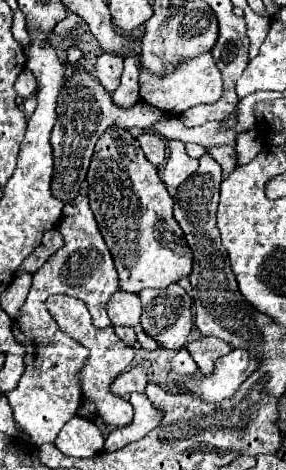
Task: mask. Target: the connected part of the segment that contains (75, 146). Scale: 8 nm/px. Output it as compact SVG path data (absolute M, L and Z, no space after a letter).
M75 68L73 74L63 82L63 92L59 92L59 104L57 104L57 122L51 130L51 148L53 148L53 176L51 176L51 194L57 200L63 200L63 204L71 204L75 196L81 190L81 184L85 180L95 142L99 136L111 128L127 128L127 130L149 130L155 122L167 118L165 112L145 104L137 102L133 108L117 108L111 102L111 94L95 80L91 74L83 68Z

